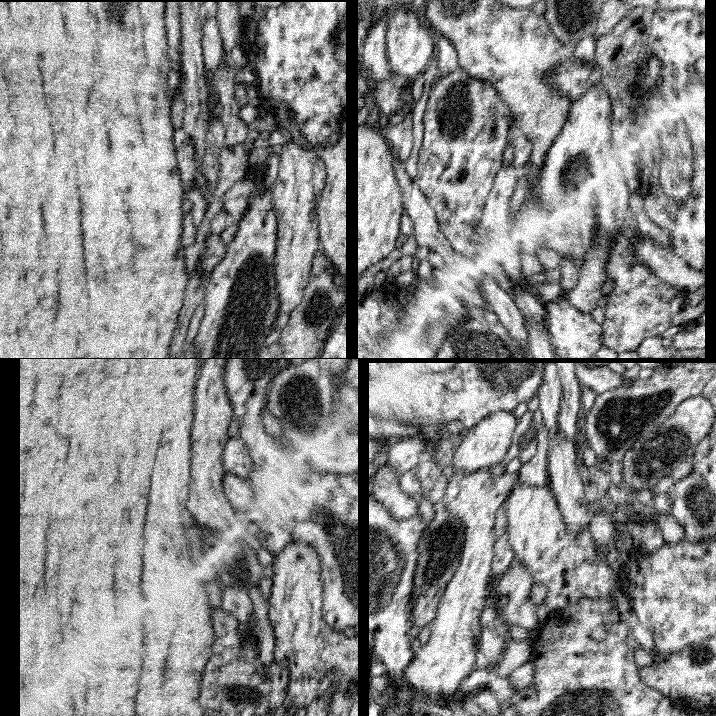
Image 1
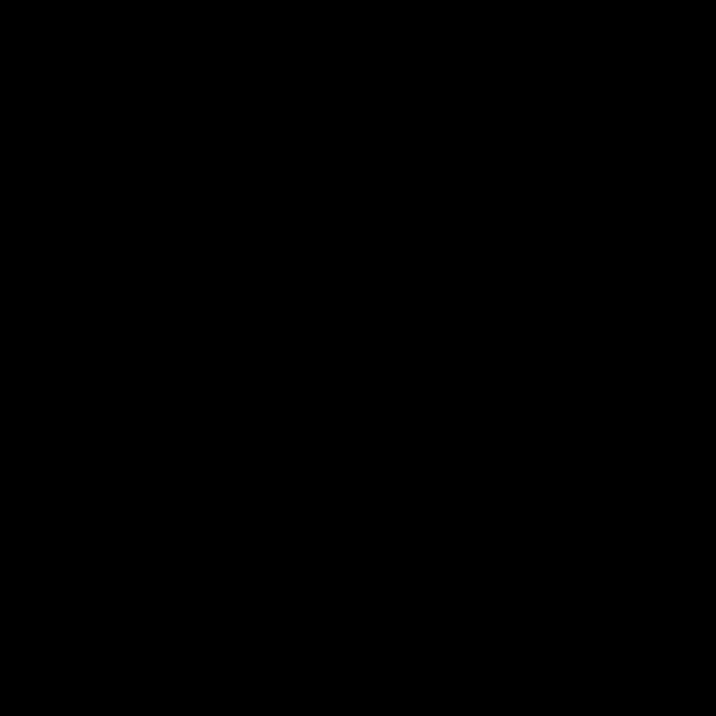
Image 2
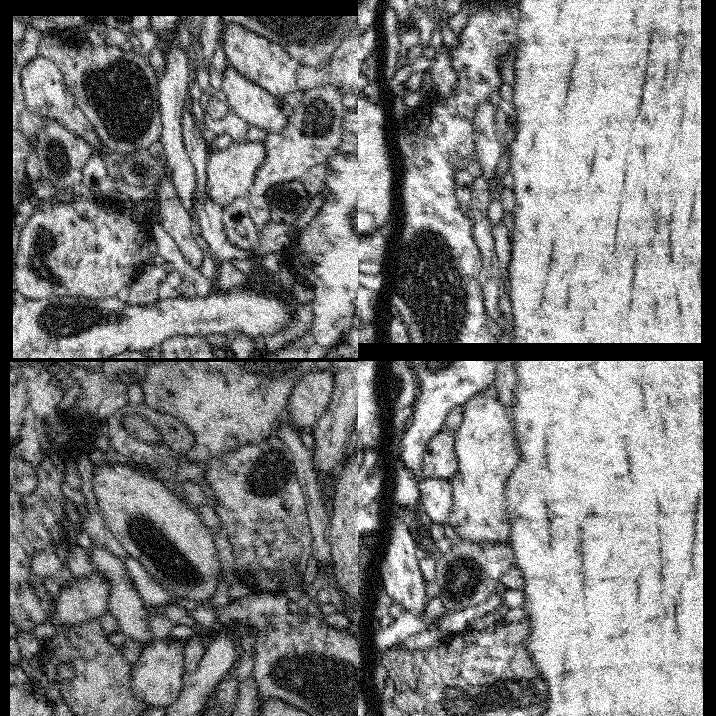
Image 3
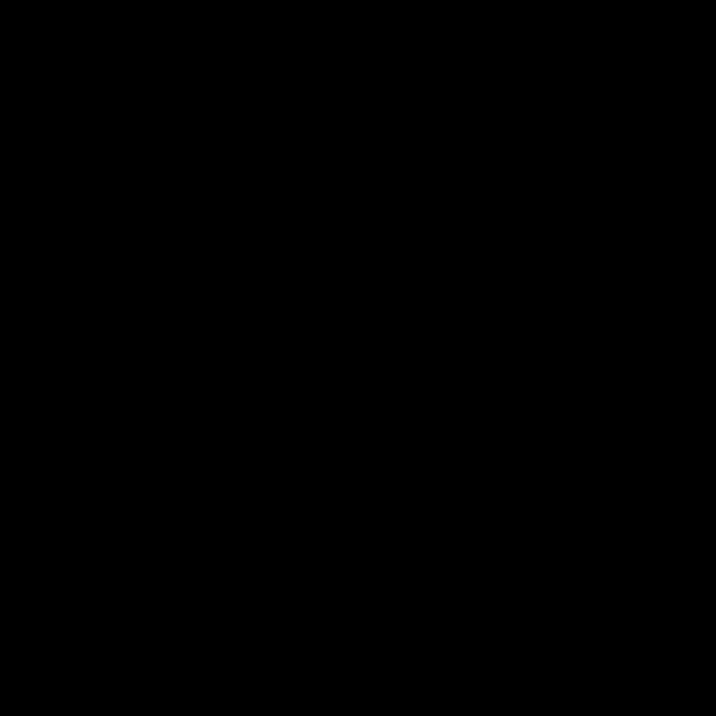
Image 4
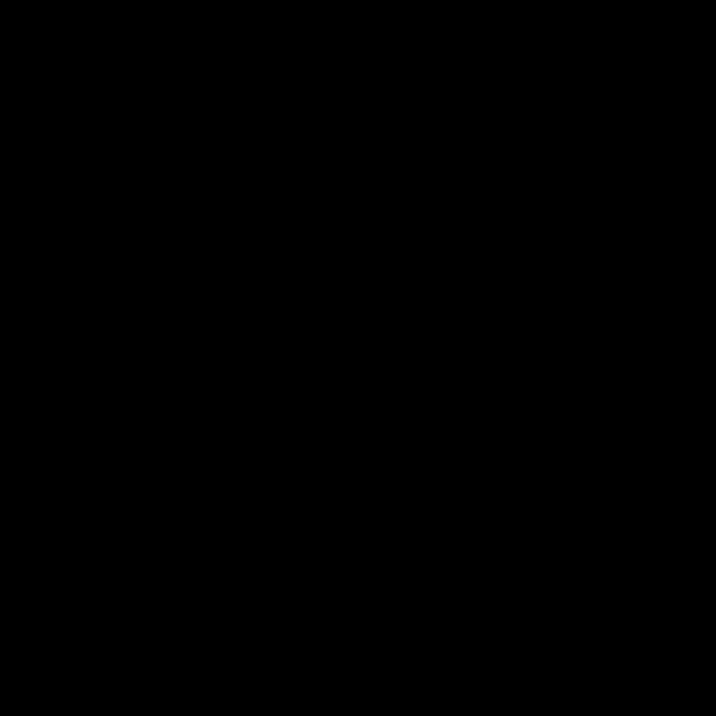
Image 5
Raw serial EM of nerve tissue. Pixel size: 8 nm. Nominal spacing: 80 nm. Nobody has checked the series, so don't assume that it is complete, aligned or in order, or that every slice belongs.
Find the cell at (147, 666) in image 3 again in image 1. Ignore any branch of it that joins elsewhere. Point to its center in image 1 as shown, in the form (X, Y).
(577, 336)

